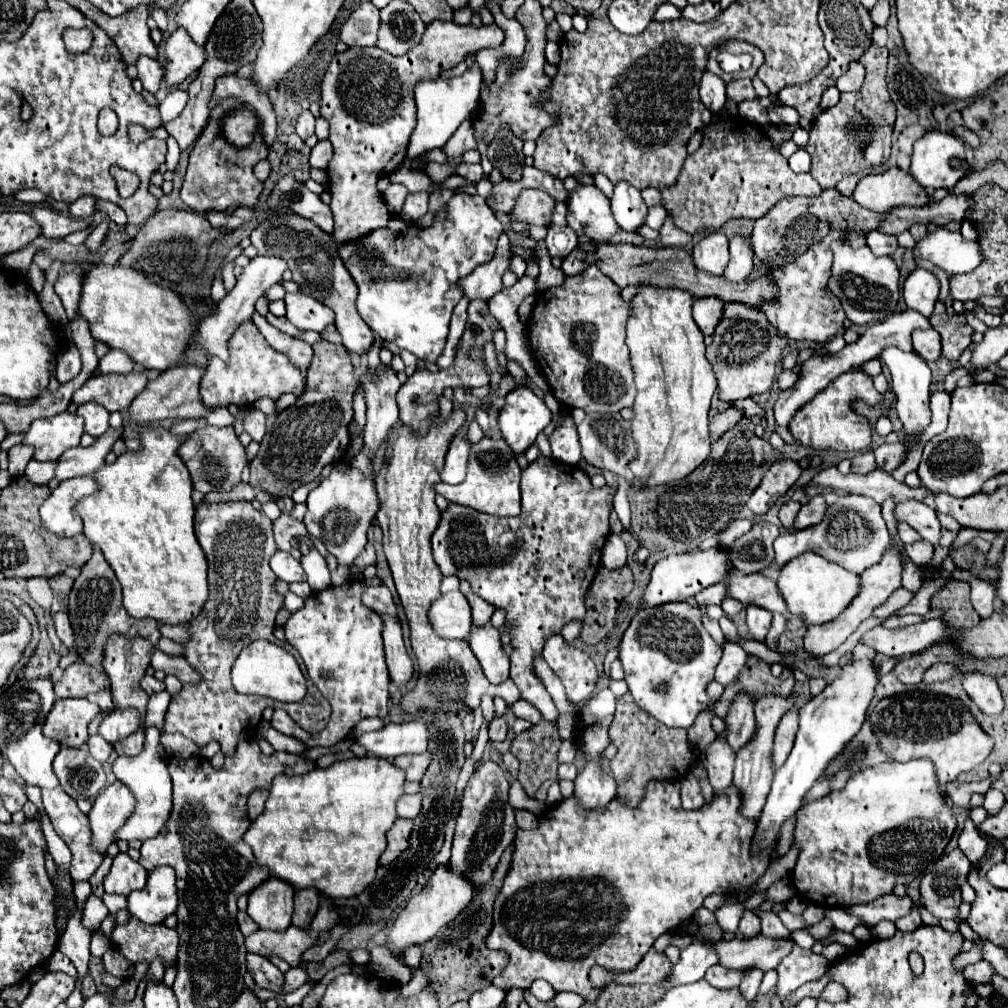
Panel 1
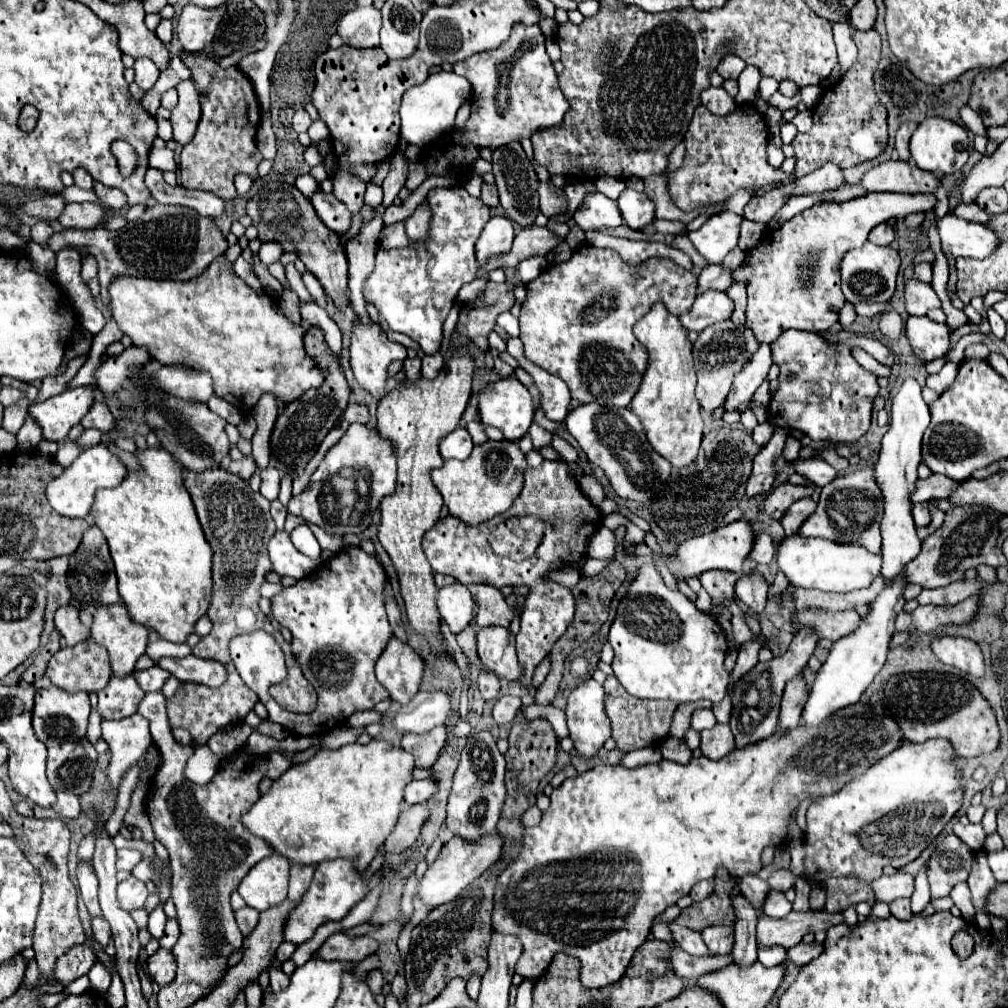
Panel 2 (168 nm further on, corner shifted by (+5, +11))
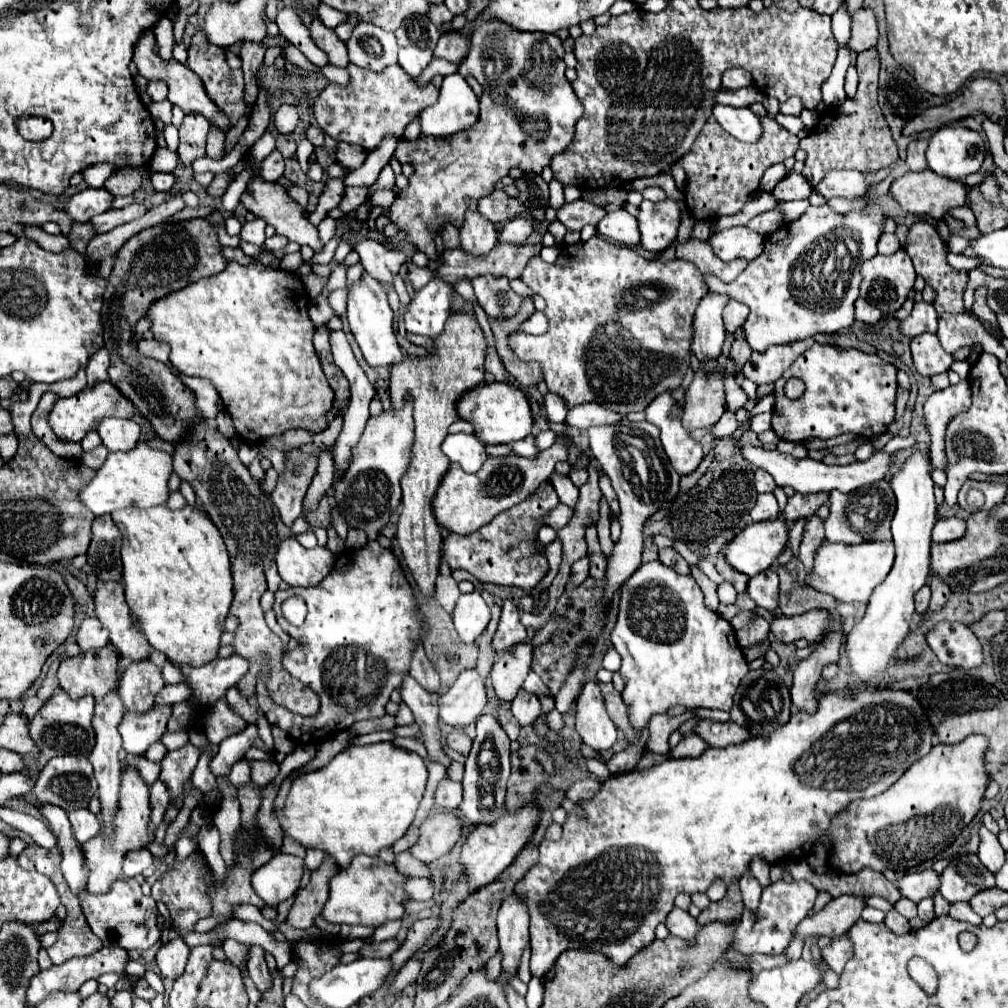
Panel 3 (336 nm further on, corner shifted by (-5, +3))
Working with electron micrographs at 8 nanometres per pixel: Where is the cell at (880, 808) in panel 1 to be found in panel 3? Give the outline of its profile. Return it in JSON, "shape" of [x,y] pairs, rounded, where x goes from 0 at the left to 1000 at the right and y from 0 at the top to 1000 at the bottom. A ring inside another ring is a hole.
{"shape":[[[963,729],[949,739],[926,739],[924,745],[908,755],[880,785],[864,793],[844,795],[822,816],[820,826],[826,834],[822,850],[824,862],[840,868],[852,866],[858,860],[900,866],[928,852],[947,834],[973,801],[981,777],[975,761],[975,743],[979,743],[975,729]],[[916,809],[920,809],[920,816],[898,816]]]}

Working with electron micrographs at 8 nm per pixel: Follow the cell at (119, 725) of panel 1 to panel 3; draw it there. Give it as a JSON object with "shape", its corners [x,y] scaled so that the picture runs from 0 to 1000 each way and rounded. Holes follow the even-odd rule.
{"shape":[[[142,656],[142,660],[128,660],[120,668],[116,688],[126,705],[144,707],[152,701],[154,689],[162,680],[158,662],[150,656]]]}

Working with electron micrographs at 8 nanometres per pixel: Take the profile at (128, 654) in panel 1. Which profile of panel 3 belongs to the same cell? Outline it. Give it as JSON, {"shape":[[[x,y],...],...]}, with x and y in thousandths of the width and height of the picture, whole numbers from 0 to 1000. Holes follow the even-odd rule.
{"shape":[[[98,576],[96,578],[96,588],[94,588],[94,610],[100,616],[100,620],[104,624],[108,624],[108,636],[112,642],[116,642],[118,652],[122,658],[138,658],[148,654],[148,644],[150,640],[146,638],[146,634],[138,628],[138,624],[134,622],[134,618],[130,616],[128,610],[128,600],[124,596],[122,590],[122,580],[114,580],[112,576]]]}

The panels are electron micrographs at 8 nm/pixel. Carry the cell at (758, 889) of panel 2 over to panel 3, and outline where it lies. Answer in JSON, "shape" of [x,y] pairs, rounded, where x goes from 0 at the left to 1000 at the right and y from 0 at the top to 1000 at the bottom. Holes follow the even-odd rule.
{"shape":[[[753,852],[745,854],[743,864],[745,864],[745,866],[747,866],[747,870],[753,874],[753,878],[755,878],[755,880],[765,878],[765,874],[763,874],[763,858],[761,858],[759,854],[753,854]]]}

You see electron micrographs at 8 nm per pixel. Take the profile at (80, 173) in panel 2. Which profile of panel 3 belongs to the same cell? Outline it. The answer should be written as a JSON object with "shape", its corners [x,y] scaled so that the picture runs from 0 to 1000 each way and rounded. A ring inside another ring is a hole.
{"shape":[[[90,164],[88,168],[84,168],[82,170],[82,178],[84,178],[84,182],[88,184],[88,186],[92,186],[92,188],[96,188],[96,186],[102,186],[102,182],[104,182],[104,178],[110,174],[110,166],[108,164]]]}

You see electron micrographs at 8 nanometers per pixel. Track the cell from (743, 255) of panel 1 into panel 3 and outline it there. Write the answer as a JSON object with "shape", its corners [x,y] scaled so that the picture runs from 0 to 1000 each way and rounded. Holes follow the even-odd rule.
{"shape":[[[703,289],[695,297],[689,309],[688,342],[686,342],[686,348],[691,352],[691,356],[715,352],[715,344],[719,338],[719,324],[715,318],[715,309],[721,299],[723,299],[721,291],[707,291],[707,289]]]}

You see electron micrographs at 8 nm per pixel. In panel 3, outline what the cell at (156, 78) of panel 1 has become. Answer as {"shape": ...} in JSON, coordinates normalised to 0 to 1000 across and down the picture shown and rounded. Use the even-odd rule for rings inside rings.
{"shape":[[[148,80],[148,84],[146,84],[146,92],[148,92],[148,96],[152,98],[152,100],[162,100],[162,98],[166,98],[166,84],[164,84],[164,80]]]}

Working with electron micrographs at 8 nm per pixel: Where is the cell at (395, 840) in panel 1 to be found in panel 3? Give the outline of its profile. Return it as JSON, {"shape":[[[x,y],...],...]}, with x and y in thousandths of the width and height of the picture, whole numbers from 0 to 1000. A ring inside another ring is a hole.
{"shape":[[[443,805],[424,811],[416,818],[416,832],[406,842],[406,846],[424,858],[430,856],[453,836],[457,828],[457,818],[459,814],[455,814],[449,807]]]}

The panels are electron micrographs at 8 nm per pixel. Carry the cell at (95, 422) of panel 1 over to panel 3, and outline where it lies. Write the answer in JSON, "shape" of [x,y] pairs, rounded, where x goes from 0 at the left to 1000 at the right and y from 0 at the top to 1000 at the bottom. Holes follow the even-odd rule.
{"shape":[[[102,416],[96,430],[108,447],[128,447],[136,441],[140,426],[128,416]]]}

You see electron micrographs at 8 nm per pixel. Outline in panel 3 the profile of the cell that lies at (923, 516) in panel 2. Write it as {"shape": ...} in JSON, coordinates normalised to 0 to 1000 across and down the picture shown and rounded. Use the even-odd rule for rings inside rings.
{"shape":[[[934,513],[926,521],[926,539],[945,537],[955,531],[955,515],[951,513]]]}

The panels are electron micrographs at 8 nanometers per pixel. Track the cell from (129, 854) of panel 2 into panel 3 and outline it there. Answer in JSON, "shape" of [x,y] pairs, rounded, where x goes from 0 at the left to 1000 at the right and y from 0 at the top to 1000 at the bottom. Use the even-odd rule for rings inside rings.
{"shape":[[[140,840],[140,842],[128,844],[122,850],[122,868],[124,870],[134,870],[134,868],[142,866],[150,856],[152,856],[152,848],[150,848],[148,842]]]}

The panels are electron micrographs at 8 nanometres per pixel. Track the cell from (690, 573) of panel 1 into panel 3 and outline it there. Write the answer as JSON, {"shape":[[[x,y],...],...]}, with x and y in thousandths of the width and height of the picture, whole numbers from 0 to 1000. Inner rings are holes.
{"shape":[[[777,515],[745,519],[719,541],[717,553],[729,566],[749,572],[765,563],[779,539],[781,519]]]}

